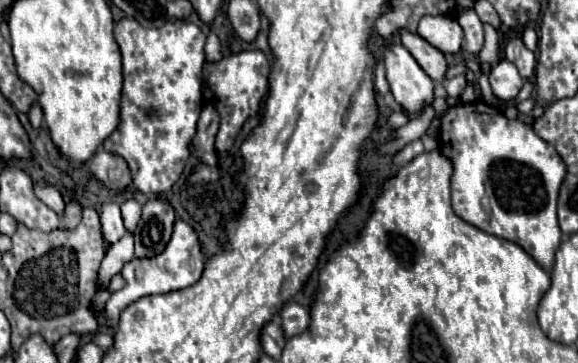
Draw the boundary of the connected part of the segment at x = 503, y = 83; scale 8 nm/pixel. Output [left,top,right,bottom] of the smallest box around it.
[489,59,523,101]

